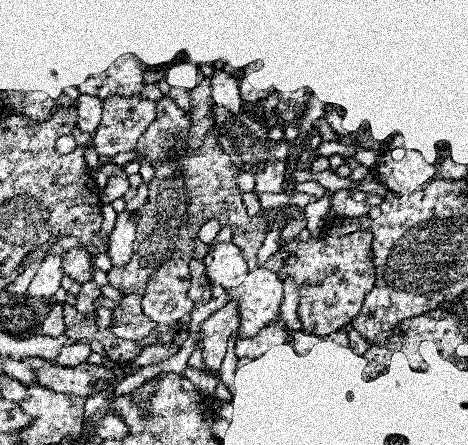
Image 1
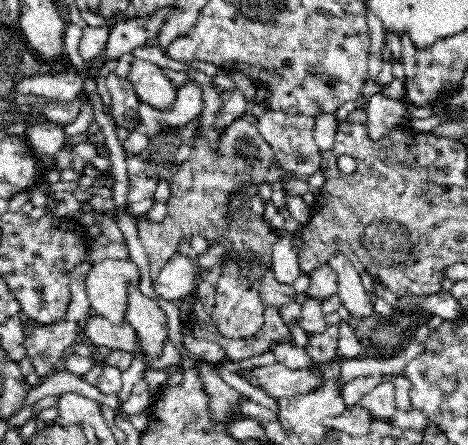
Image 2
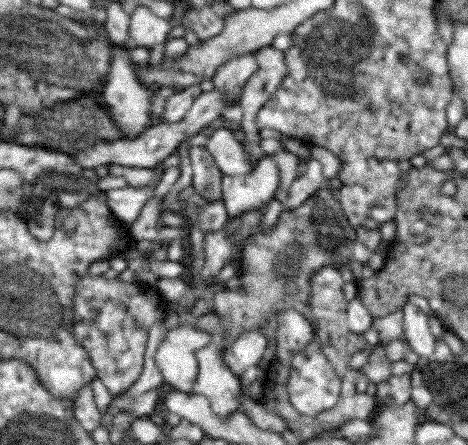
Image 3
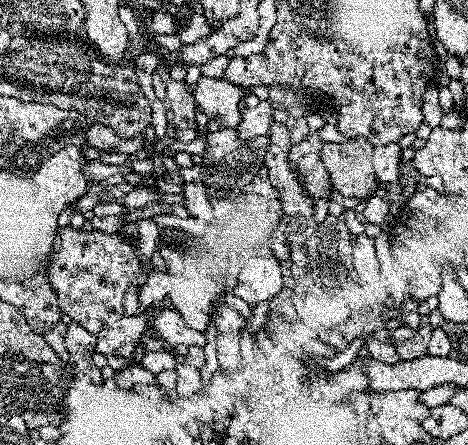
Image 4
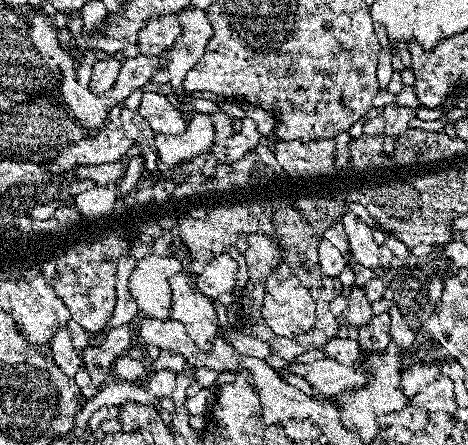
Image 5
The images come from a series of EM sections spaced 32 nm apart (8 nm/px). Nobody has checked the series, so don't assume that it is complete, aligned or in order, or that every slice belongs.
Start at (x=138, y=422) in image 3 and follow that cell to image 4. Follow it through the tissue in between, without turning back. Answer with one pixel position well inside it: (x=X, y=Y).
(x=155, y=363)

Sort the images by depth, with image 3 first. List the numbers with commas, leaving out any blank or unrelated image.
3, 5, 2, 1, 4

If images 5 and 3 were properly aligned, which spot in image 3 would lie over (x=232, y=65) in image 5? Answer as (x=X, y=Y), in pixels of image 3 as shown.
(x=305, y=105)

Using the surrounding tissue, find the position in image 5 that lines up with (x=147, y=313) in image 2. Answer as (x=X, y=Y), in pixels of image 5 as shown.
(x=195, y=309)

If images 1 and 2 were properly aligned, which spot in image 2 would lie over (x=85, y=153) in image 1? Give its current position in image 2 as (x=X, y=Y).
(x=327, y=172)

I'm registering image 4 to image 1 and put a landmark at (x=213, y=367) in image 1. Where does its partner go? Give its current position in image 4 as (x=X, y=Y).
(x=228, y=364)

